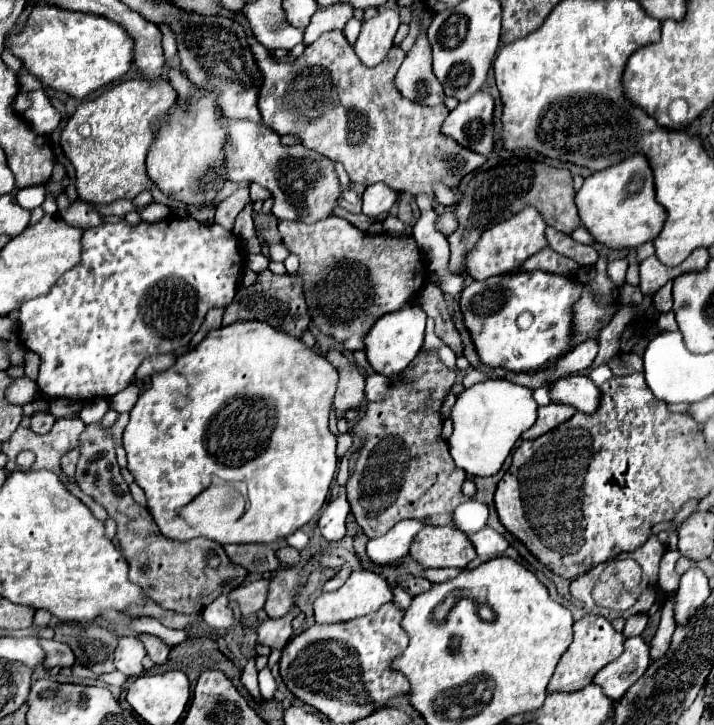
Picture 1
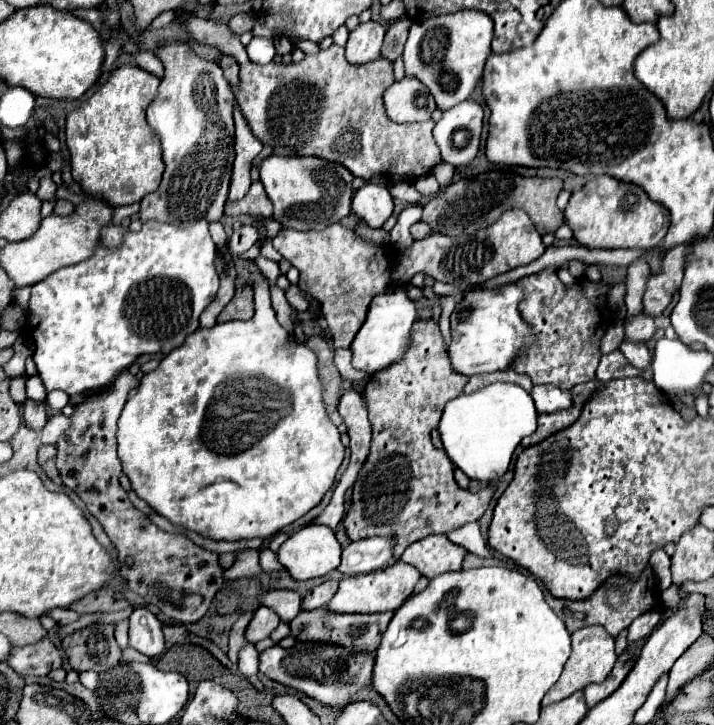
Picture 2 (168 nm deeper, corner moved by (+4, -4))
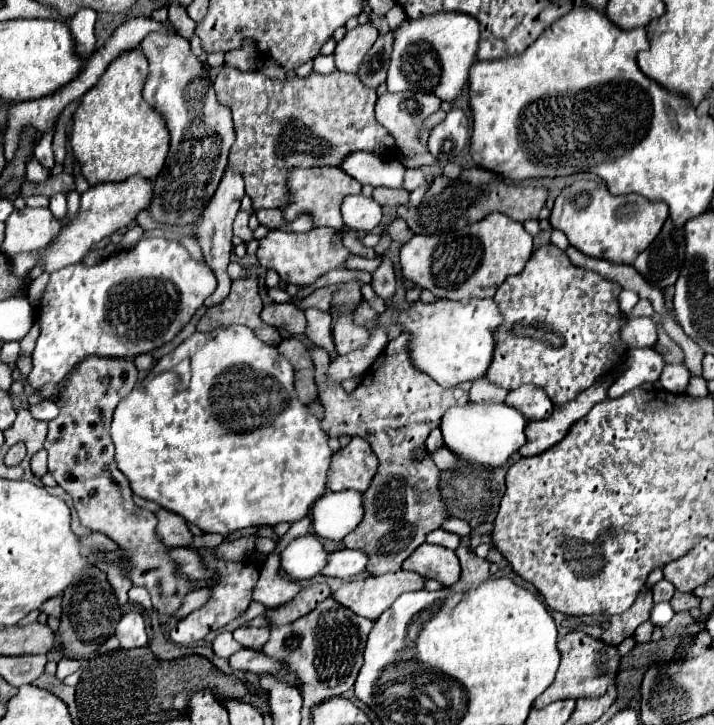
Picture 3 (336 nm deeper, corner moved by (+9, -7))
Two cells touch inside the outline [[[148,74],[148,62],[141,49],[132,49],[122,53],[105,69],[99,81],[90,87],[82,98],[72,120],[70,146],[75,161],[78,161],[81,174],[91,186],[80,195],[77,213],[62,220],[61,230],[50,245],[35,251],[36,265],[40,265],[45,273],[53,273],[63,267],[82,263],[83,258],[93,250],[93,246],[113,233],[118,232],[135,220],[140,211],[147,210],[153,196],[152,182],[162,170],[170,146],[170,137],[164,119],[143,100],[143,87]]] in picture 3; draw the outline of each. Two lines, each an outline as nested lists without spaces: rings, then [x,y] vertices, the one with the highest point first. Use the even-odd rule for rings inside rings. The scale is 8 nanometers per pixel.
[[[141,49],[122,53],[82,98],[72,120],[70,146],[90,186],[121,183],[139,176],[154,181],[167,158],[170,137],[164,119],[143,100],[148,62]]]
[[[139,176],[130,177],[121,183],[105,183],[91,186],[80,195],[80,204],[77,213],[62,220],[61,230],[50,245],[35,251],[36,265],[40,265],[45,273],[53,273],[63,267],[82,263],[83,258],[93,250],[93,246],[113,233],[118,232],[135,220],[140,211],[147,210],[153,196],[152,181]]]

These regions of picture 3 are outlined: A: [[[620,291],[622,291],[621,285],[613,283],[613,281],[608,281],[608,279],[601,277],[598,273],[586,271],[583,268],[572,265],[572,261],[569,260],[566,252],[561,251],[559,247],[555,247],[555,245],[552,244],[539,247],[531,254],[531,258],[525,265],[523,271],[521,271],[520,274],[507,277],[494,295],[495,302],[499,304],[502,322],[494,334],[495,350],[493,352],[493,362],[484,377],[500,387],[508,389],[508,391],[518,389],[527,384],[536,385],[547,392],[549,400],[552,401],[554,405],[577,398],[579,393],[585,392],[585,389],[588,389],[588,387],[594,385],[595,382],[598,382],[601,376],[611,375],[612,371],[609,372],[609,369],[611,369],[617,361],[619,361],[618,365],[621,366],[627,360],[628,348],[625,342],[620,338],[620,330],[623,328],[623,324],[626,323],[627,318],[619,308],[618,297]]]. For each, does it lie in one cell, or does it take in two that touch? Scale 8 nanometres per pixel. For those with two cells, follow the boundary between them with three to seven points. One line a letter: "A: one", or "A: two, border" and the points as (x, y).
A: one

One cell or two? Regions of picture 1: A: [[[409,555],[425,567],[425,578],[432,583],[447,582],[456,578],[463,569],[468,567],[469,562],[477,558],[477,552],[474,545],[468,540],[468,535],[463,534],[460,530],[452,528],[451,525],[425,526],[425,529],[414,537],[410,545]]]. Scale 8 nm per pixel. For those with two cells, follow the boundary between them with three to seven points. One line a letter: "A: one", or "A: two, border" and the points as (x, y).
A: two, border (463, 568), (431, 567), (425, 569)

